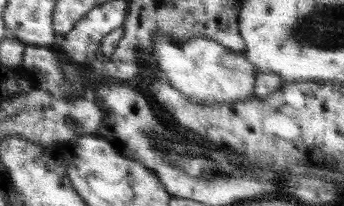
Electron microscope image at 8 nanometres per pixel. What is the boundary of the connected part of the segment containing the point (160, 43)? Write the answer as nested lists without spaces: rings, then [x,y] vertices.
[[[156,33],[154,58],[170,85],[181,90],[185,97],[192,98],[194,102],[201,102],[204,106],[249,100],[256,91],[258,72],[254,69],[254,63],[241,52],[226,49],[221,42],[210,41],[200,35],[178,43],[170,41],[170,37],[164,37],[162,33]]]

